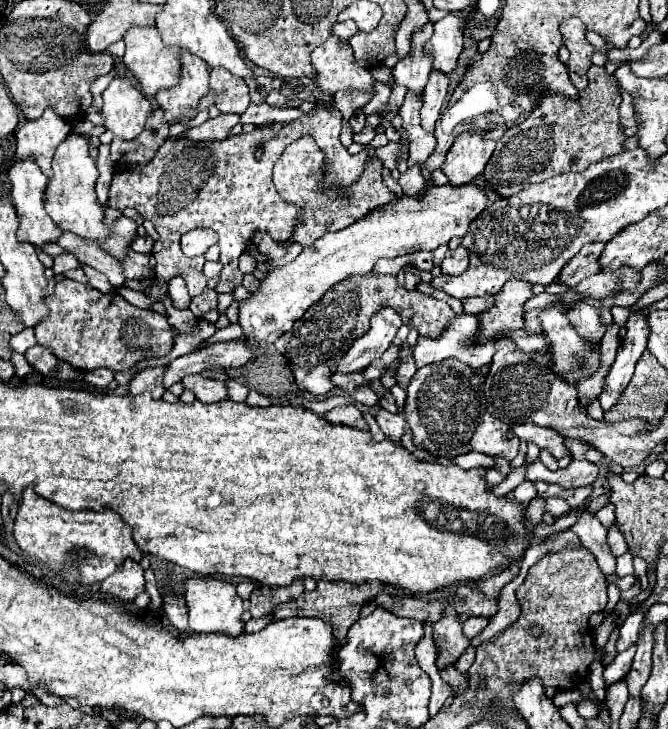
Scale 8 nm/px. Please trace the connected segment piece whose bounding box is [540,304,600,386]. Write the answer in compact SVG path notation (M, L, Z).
M554 304L550 308L540 310L540 322L542 322L542 330L544 330L544 338L548 338L550 346L552 346L552 362L554 362L554 374L558 374L562 380L566 380L568 384L576 386L578 382L582 382L584 378L592 376L598 368L600 368L600 350L588 346L580 334L570 326L566 314L564 314L564 306L562 304Z

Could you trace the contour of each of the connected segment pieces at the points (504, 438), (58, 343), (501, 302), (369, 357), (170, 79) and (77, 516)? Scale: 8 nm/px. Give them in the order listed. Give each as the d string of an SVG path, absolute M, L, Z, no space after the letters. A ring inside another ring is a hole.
M446 360L416 370L408 386L404 416L418 448L442 458L456 458L468 452L502 456L506 460L516 458L520 440L514 436L510 426L490 416L484 408L484 374L488 374L488 366L470 370L458 360Z
M60 280L54 294L46 298L50 316L34 330L38 344L48 346L60 360L78 370L110 368L114 372L132 368L142 358L166 356L172 350L172 328L158 312L142 310L126 302L122 296L108 296L92 286Z
M508 280L498 294L494 294L492 308L480 312L480 332L484 336L500 338L512 330L524 328L524 302L534 296L532 284L526 280Z
M390 306L382 308L378 314L374 314L368 334L358 338L348 348L348 352L344 352L344 358L340 360L340 364L336 364L336 368L332 368L332 372L350 374L364 370L372 360L382 356L382 352L392 344L400 326L402 326L400 314Z
M130 28L124 36L126 42L126 54L124 64L138 80L142 92L146 96L154 96L162 88L170 88L180 80L180 50L178 48L166 48L158 30L152 28Z
M32 488L24 490L22 502L18 506L14 538L26 556L36 558L68 584L102 582L106 576L116 572L116 568L126 558L132 558L134 562L144 558L144 552L140 552L132 540L130 528L116 512L72 512L48 502L42 496L36 496Z

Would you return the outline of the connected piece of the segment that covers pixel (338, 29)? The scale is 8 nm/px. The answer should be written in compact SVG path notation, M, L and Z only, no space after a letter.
M348 20L348 22L334 24L334 26L332 26L332 32L334 32L336 36L340 36L342 40L348 40L350 36L354 36L354 34L358 32L358 28L356 28L356 24L354 24L352 20Z

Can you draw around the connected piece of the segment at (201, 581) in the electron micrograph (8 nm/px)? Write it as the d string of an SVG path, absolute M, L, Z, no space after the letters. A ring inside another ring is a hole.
M190 578L184 584L184 596L190 610L190 632L208 634L208 632L224 632L238 636L244 632L244 604L236 594L236 586L218 578Z

